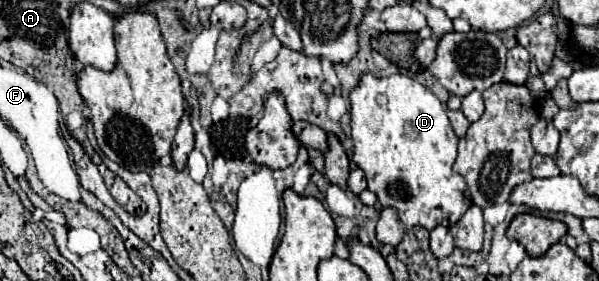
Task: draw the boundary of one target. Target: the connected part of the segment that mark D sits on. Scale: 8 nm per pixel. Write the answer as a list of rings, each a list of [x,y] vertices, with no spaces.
[[[366,73],[360,79],[360,85],[352,89],[350,103],[354,141],[352,161],[366,173],[368,189],[378,195],[378,201],[384,207],[396,207],[400,221],[406,227],[422,225],[428,231],[432,231],[436,225],[454,225],[472,205],[472,199],[462,175],[452,171],[452,165],[456,161],[458,137],[452,131],[450,121],[446,117],[446,109],[438,101],[438,97],[430,89],[406,75],[396,73],[390,77],[374,77]]]

